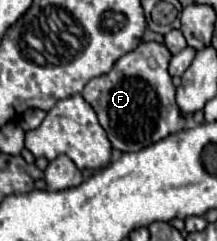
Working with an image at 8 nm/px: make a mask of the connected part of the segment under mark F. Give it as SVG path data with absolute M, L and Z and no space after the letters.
M156 41L140 43L134 51L122 55L108 73L104 73L100 77L94 77L86 83L86 87L82 91L82 97L96 111L100 125L108 133L112 149L118 149L118 151L124 151L124 153L126 151L140 151L140 149L172 135L172 133L178 133L178 131L186 129L188 121L186 121L184 113L180 111L180 107L176 103L176 87L174 87L172 77L168 73L170 59L172 59L172 53L162 43L156 43Z

